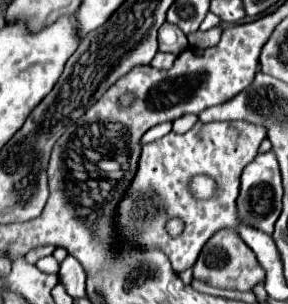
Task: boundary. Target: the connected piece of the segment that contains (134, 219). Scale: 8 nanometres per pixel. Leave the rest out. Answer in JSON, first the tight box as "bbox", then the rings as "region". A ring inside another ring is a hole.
{"bbox":[115,121,267,271],"region":[[[197,121],[187,133],[167,133],[165,137],[143,145],[141,161],[137,173],[117,205],[115,213],[115,239],[121,247],[141,247],[159,249],[167,255],[173,271],[181,271],[195,265],[203,245],[213,233],[225,227],[237,227],[237,195],[239,177],[243,169],[255,159],[259,143],[267,137],[263,125],[253,125],[247,121],[227,121],[227,123],[203,123]],[[195,175],[209,175],[217,181],[217,195],[213,199],[197,201],[189,193],[189,181]],[[179,217],[185,229],[179,237],[171,237],[165,229],[169,219]]]}

